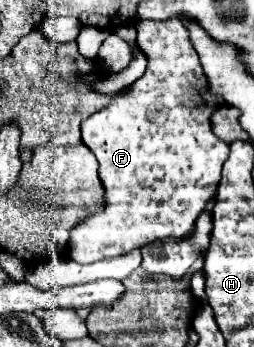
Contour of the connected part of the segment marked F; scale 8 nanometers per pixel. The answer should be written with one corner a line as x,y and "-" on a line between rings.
142,20
142,24
136,24
136,30
140,50
148,56
144,76
132,84
132,94
128,98
114,100
102,108
102,112
82,122
82,142
100,164
100,180
106,188
108,206
104,212
86,218
72,230
68,256
78,264
122,256
166,236
184,238
194,228
196,218
206,210
206,204
216,196
220,172
228,158
228,144
210,130
210,116
222,106
222,100
210,96
198,54
190,44
182,20

